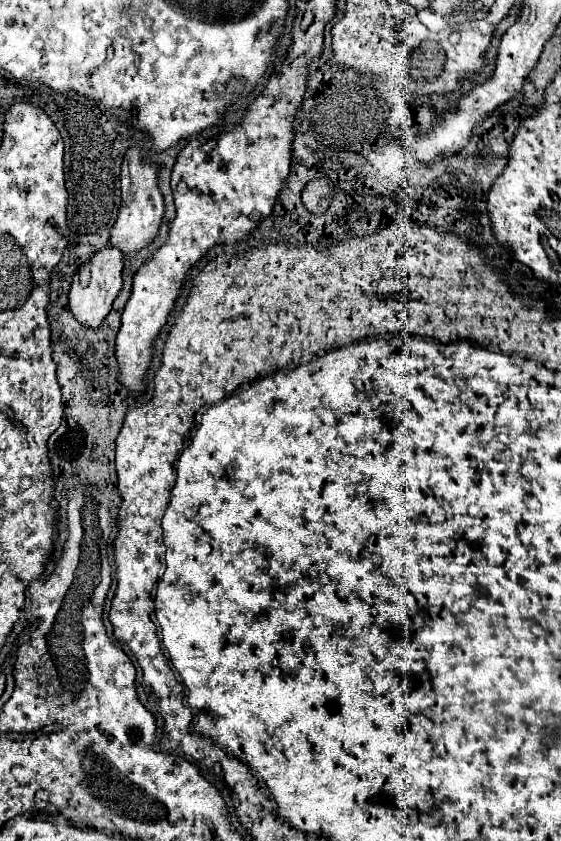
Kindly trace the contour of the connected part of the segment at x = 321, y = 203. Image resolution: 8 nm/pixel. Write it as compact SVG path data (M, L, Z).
M327 178L313 180L303 190L303 204L311 214L323 214L329 208L333 188L327 184Z

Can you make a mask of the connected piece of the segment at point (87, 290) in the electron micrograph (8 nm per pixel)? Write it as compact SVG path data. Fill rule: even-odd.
M105 246L103 250L95 252L91 260L87 260L73 276L71 290L69 290L69 308L71 314L89 328L97 328L103 318L109 314L111 304L115 296L121 290L121 270L123 270L123 258L121 250L117 246Z

